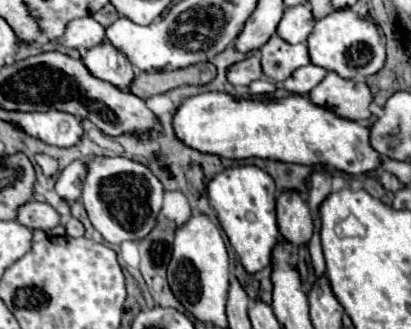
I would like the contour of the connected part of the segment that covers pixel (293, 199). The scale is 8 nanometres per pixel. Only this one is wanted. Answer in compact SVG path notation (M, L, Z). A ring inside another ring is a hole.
M284 190L276 200L278 228L286 242L294 248L306 244L312 236L312 214L308 202L300 196L298 190Z

